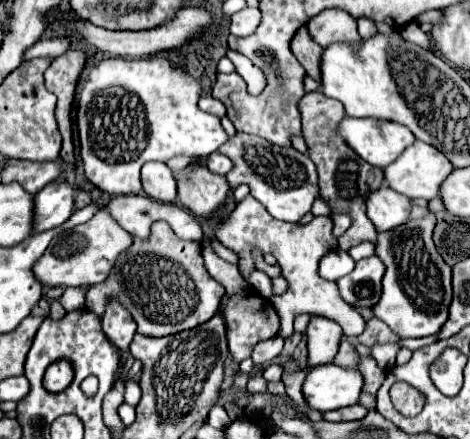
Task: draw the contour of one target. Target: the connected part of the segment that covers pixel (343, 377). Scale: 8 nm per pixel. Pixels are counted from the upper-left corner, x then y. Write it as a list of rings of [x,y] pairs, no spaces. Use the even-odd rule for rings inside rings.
[[[324,364],[312,368],[306,374],[302,394],[310,408],[318,412],[328,412],[356,404],[362,384],[364,380],[358,370],[340,368],[336,364]]]

